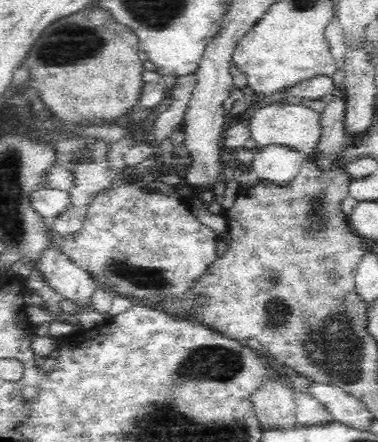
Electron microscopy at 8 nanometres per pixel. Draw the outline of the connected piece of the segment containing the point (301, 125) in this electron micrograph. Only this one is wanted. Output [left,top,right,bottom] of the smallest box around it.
[248,100,321,154]

